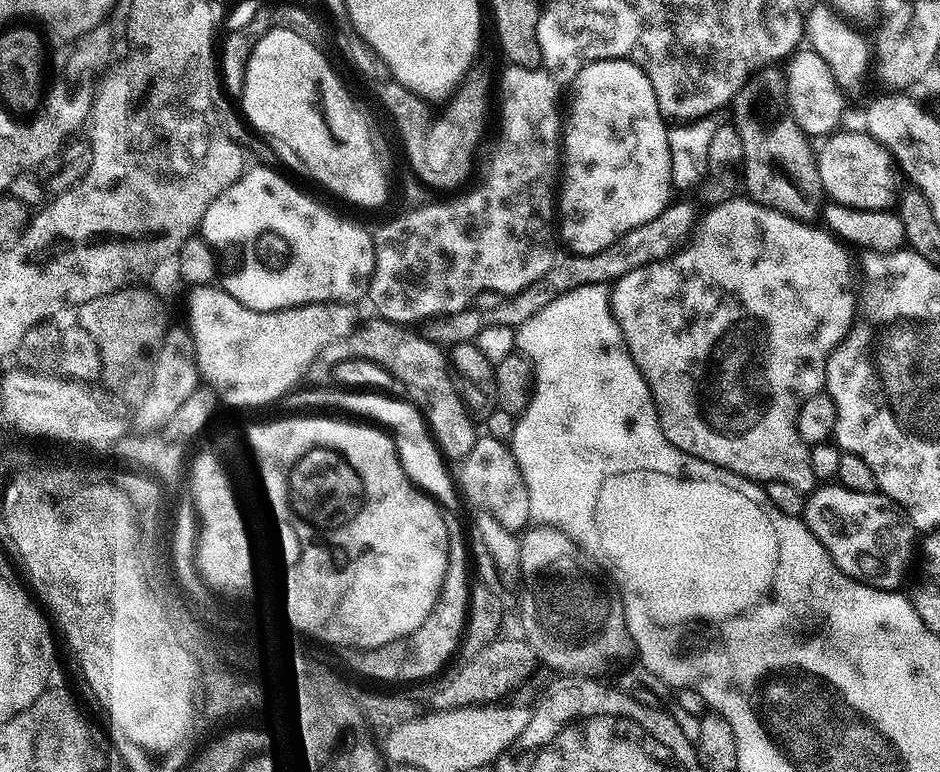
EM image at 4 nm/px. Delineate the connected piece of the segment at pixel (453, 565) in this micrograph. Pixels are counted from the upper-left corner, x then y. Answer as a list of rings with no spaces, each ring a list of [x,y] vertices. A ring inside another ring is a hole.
[[[448,514],[444,518],[448,531],[448,565],[440,596],[426,622],[422,622],[422,626],[418,626],[418,630],[411,634],[409,667],[412,682],[428,682],[440,676],[453,663],[452,655],[459,650],[464,627],[468,624],[468,595],[472,592],[471,586],[468,585],[468,544],[464,541],[464,528],[460,525],[458,516]]]

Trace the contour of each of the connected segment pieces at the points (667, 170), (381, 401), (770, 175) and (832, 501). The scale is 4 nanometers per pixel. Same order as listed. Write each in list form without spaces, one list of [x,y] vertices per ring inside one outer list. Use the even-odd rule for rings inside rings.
[[[596,60],[593,64],[585,64],[576,74],[570,85],[572,105],[566,108],[566,123],[562,128],[562,175],[558,181],[558,236],[569,253],[598,254],[598,250],[606,250],[610,242],[614,242],[622,234],[626,234],[634,226],[642,226],[642,222],[650,222],[662,214],[669,204],[673,203],[674,185],[672,183],[672,167],[670,166],[670,142],[668,141],[669,125],[666,117],[660,113],[658,98],[654,94],[654,86],[650,86],[650,78],[637,64],[630,60]]]
[[[334,384],[329,385],[318,386],[316,388],[304,388],[305,386],[302,386],[292,389],[291,392],[288,392],[278,402],[278,406],[286,410],[285,413],[288,414],[298,414],[309,410],[321,410],[324,412],[338,410],[340,412],[337,413],[356,418],[368,418],[368,415],[372,416],[373,418],[370,418],[373,421],[376,421],[381,427],[391,430],[394,433],[397,452],[400,456],[403,470],[411,478],[412,483],[421,491],[428,493],[445,511],[454,512],[458,510],[456,508],[459,504],[462,504],[459,487],[453,475],[451,478],[448,472],[449,465],[443,457],[443,452],[437,447],[432,437],[427,420],[425,420],[423,413],[415,404],[398,396],[392,397],[388,394],[379,394],[364,390],[352,392],[350,388]],[[362,414],[366,416],[360,416]]]
[[[761,70],[752,75],[751,78],[747,80],[743,86],[738,90],[738,94],[735,98],[733,98],[732,103],[730,105],[730,113],[732,112],[732,116],[730,116],[731,123],[736,125],[736,129],[740,134],[742,134],[742,146],[744,147],[744,158],[742,161],[742,167],[744,167],[744,180],[742,176],[742,184],[748,187],[747,195],[754,202],[758,202],[762,206],[766,206],[767,208],[773,208],[774,210],[778,210],[779,212],[784,212],[790,218],[794,218],[795,220],[803,220],[805,222],[812,222],[817,219],[821,215],[822,209],[826,203],[826,193],[824,191],[824,187],[822,186],[822,178],[818,174],[818,166],[816,165],[816,152],[814,148],[811,148],[809,137],[805,136],[804,132],[798,126],[798,122],[794,122],[794,118],[792,117],[792,112],[788,108],[788,94],[784,90],[784,76],[778,74],[778,76],[767,76],[767,71]]]
[[[828,482],[817,487],[807,497],[802,511],[804,525],[814,534],[820,546],[830,554],[830,558],[850,578],[861,580],[871,588],[887,588],[896,590],[904,580],[904,571],[912,560],[912,543],[918,540],[917,529],[912,527],[911,520],[903,508],[899,508],[894,501],[879,490],[856,491],[845,487],[840,482]]]

